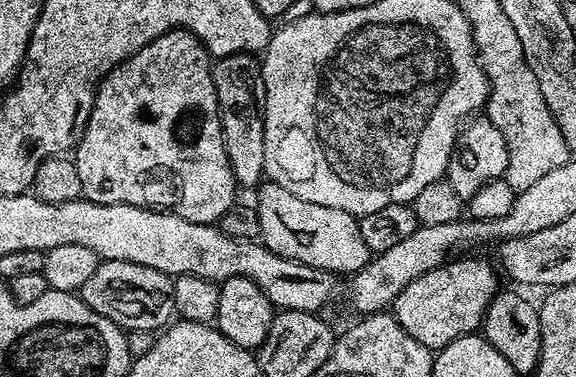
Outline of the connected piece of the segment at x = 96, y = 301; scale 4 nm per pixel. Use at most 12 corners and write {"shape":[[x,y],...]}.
{"shape":[[101,261],[78,295],[127,331],[175,311],[171,275]]}

